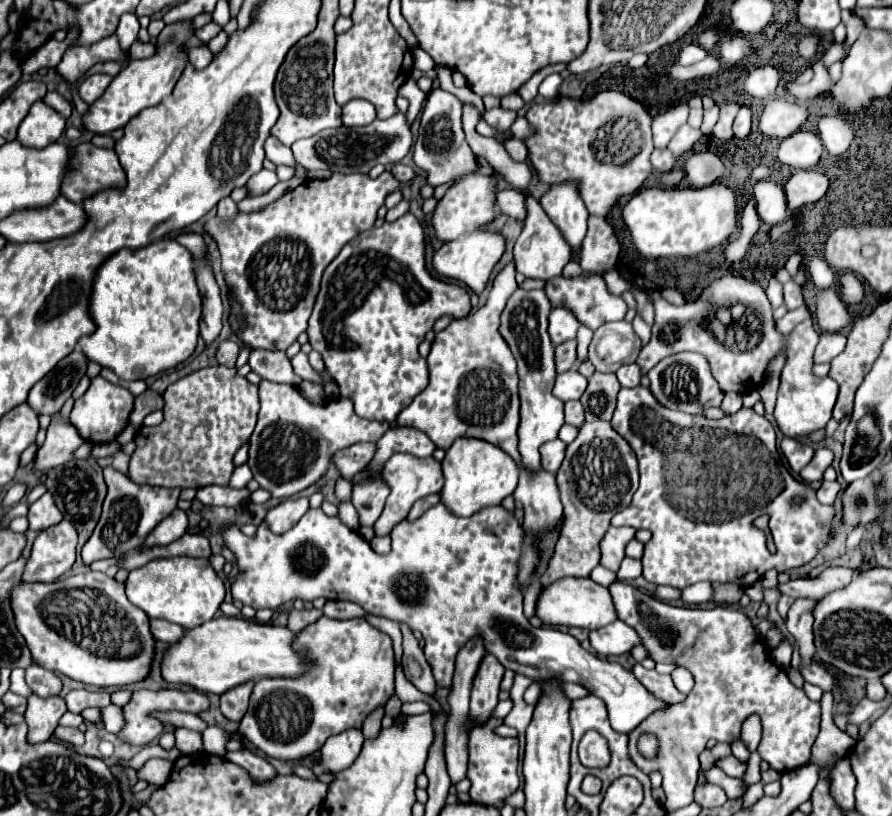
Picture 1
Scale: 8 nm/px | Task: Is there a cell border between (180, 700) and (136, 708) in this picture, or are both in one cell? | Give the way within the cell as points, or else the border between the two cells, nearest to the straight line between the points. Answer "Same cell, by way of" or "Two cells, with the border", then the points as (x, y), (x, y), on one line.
Same cell, by way of (158, 701)

